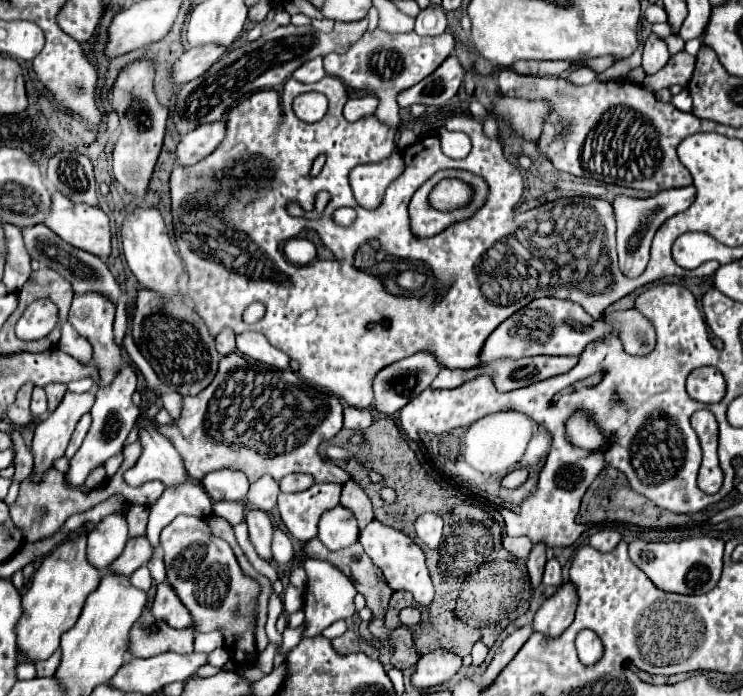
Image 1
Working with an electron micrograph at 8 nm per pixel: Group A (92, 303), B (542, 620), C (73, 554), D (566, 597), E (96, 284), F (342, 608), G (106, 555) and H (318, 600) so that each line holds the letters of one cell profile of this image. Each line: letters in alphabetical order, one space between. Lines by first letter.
A
B D
C
E
F H
G

